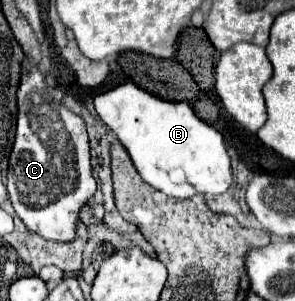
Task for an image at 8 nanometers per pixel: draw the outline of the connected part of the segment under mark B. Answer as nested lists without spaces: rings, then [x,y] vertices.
[[[123,83],[115,89],[99,93],[93,103],[97,117],[127,149],[137,173],[157,191],[169,197],[187,199],[197,193],[219,195],[231,187],[231,161],[223,135],[201,121],[189,103],[159,99],[139,89],[135,83]]]

